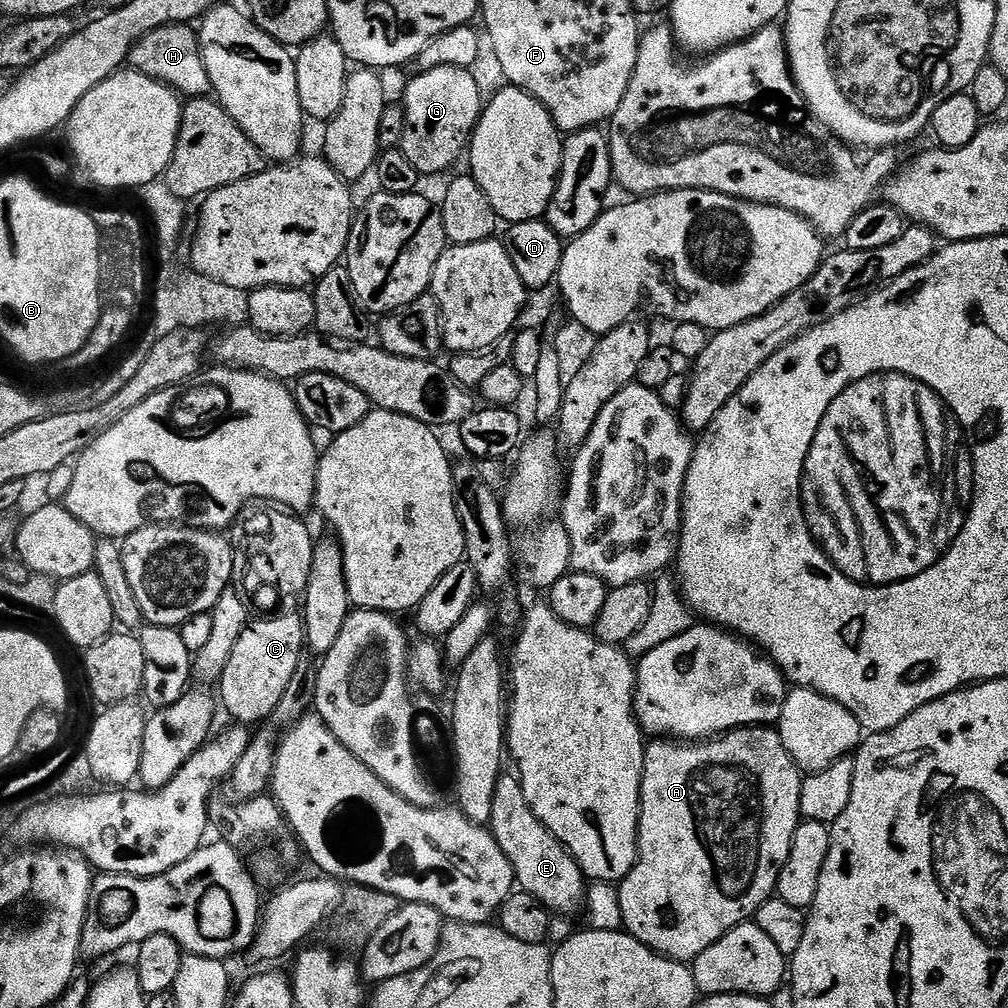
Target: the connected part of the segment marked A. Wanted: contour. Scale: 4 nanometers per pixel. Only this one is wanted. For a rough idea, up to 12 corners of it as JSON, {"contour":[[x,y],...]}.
{"contour":[[772,726],[645,747],[623,931],[691,962],[773,899]]}

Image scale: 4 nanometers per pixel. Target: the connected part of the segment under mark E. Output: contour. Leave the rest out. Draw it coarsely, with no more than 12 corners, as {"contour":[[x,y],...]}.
{"contour":[[515,775],[492,799],[492,837],[549,913],[585,907],[576,859],[530,810]]}

